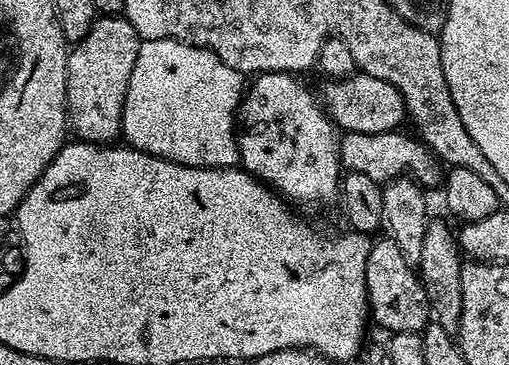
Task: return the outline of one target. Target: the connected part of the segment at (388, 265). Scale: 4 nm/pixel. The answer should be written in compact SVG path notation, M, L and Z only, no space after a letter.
M383 236L380 242L370 243L363 263L369 314L379 326L384 326L391 334L401 332L420 333L432 317L430 302L425 288L420 282L416 267L405 260L405 252L397 248L390 236Z

